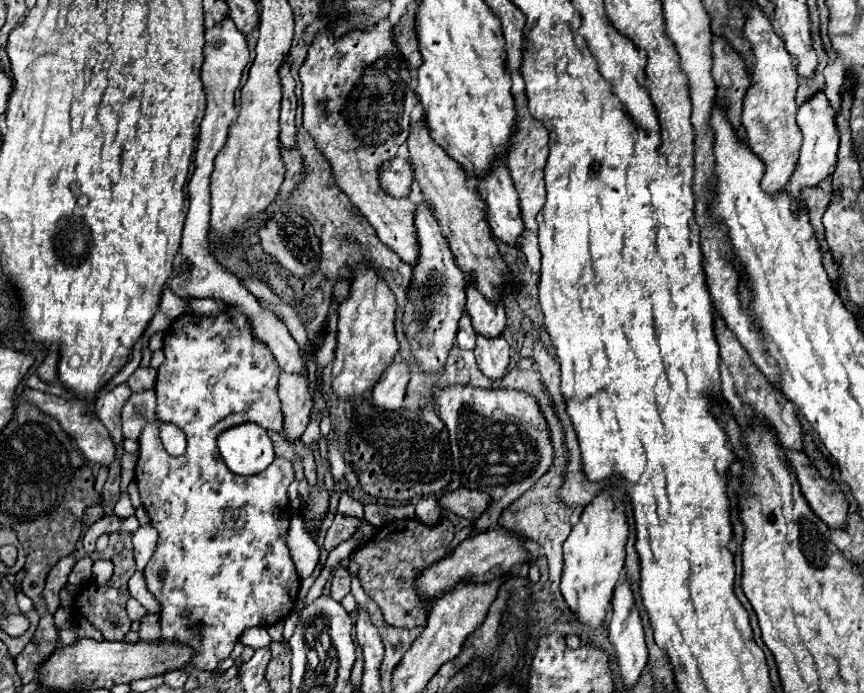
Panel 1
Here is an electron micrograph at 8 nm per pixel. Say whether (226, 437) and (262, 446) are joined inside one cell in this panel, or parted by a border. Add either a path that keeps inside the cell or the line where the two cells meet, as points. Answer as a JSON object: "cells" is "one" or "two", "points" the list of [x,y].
{"cells":"one","points":[[250,450],[261,445]]}

